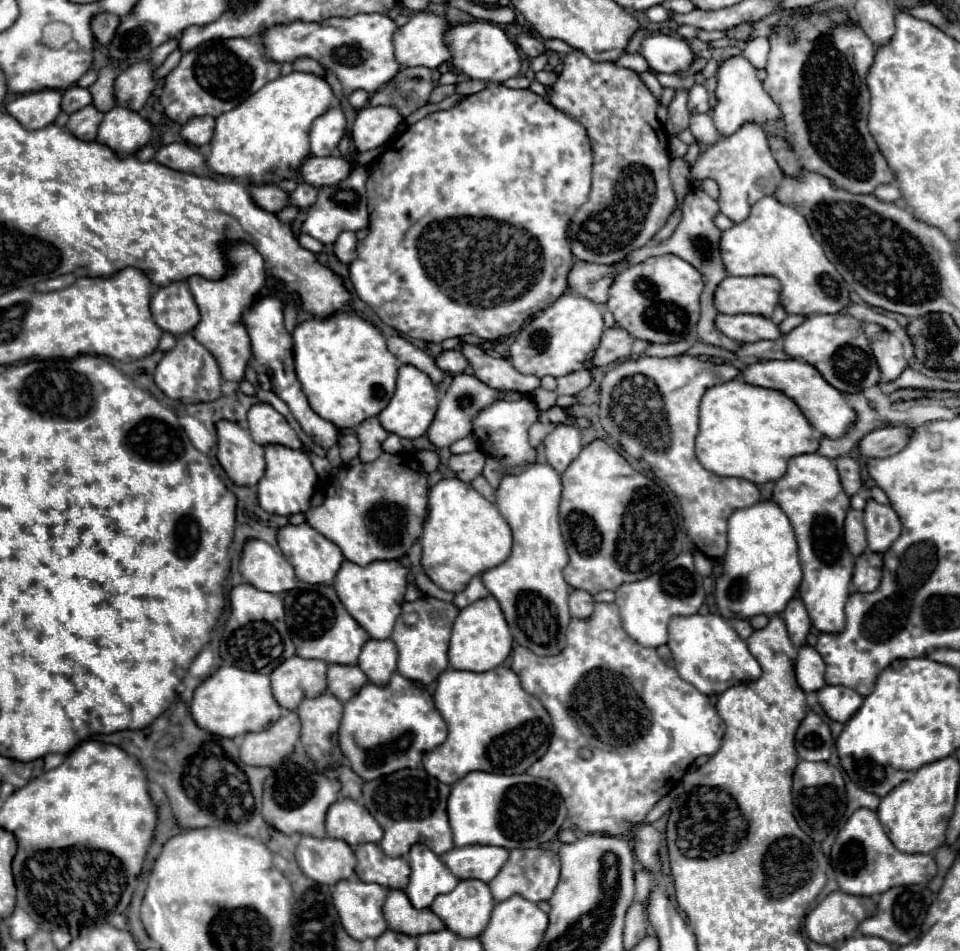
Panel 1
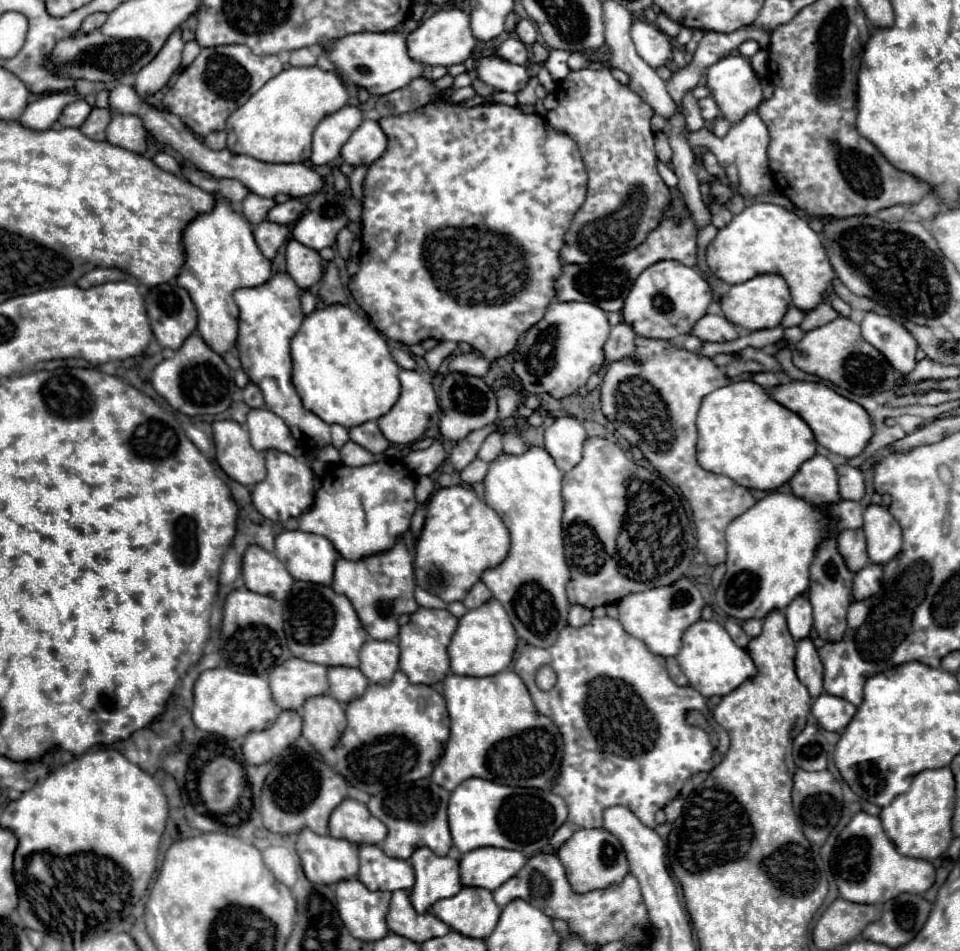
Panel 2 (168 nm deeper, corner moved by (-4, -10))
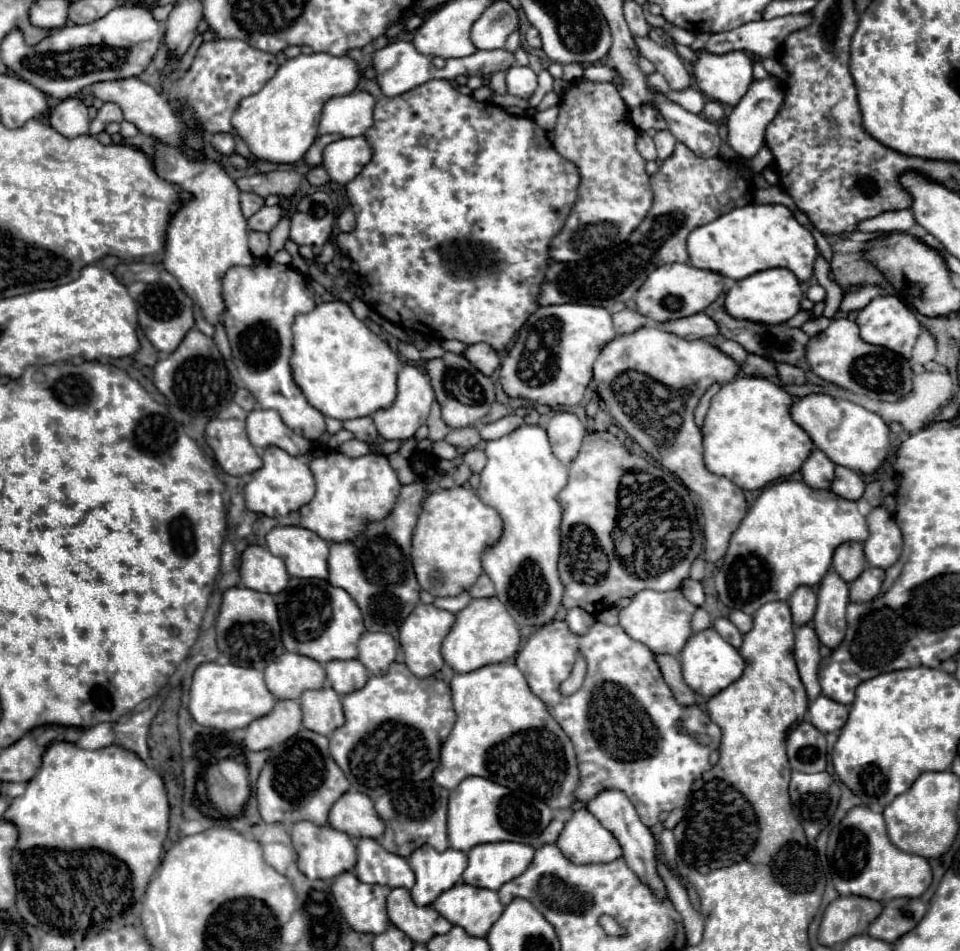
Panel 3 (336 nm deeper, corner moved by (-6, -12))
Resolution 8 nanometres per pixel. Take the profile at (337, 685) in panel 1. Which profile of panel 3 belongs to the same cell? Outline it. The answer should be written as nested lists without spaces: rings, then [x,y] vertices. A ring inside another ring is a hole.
[[[359,659],[329,661],[325,663],[325,671],[327,671],[327,681],[339,695],[351,693],[351,689],[359,689],[359,685],[363,685],[363,681],[367,681],[369,677],[365,665]]]

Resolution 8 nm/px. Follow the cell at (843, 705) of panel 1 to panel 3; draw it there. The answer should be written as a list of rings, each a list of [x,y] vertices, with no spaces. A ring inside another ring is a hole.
[[[819,695],[811,705],[809,705],[809,721],[821,731],[821,733],[837,733],[843,723],[847,721],[849,707]]]

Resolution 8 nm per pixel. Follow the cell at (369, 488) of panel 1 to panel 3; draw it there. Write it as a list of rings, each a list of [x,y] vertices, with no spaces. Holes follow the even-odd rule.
[[[329,451],[313,457],[309,467],[317,483],[317,493],[299,509],[301,527],[311,529],[331,543],[351,541],[351,537],[359,533],[359,525],[363,525],[363,521],[383,521],[383,517],[391,513],[401,489],[397,473],[381,453],[347,457],[339,451]]]

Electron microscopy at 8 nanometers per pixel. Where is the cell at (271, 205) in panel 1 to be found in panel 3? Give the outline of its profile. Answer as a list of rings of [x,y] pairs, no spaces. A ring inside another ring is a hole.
[[[241,193],[241,211],[245,217],[251,217],[263,207],[263,199],[255,193]]]

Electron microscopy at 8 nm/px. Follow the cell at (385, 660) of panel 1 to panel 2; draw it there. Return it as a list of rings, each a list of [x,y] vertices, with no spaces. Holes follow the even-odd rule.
[[[367,639],[359,653],[359,669],[371,683],[389,683],[399,669],[399,647],[393,641]]]

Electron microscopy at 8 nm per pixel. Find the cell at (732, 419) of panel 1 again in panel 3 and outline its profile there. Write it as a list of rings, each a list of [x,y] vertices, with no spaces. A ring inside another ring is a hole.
[[[737,377],[725,383],[711,399],[703,425],[703,461],[715,475],[725,475],[745,491],[763,489],[767,483],[799,471],[815,449],[807,433],[791,419],[793,397],[765,377]]]

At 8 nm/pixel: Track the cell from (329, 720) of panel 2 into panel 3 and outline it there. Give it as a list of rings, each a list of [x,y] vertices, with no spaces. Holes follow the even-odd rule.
[[[323,687],[317,691],[305,691],[301,695],[301,705],[303,705],[303,727],[305,729],[331,735],[339,725],[343,725],[341,697],[331,687]]]

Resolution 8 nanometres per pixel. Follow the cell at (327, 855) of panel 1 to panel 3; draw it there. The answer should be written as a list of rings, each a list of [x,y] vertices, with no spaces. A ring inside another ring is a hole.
[[[297,821],[291,825],[291,843],[299,855],[299,869],[309,879],[333,879],[343,871],[355,867],[355,841],[331,825],[315,825],[311,821]]]

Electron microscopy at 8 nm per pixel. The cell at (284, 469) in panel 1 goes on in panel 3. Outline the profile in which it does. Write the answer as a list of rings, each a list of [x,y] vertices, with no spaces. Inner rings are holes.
[[[271,445],[263,449],[263,465],[261,469],[251,473],[251,481],[245,485],[245,505],[255,513],[263,513],[269,517],[287,515],[303,507],[315,495],[315,479],[311,475],[309,465],[301,457],[293,457],[287,451]]]

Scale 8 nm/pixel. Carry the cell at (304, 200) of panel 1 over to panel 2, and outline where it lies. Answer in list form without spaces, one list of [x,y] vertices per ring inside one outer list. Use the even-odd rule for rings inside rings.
[[[289,199],[287,203],[281,203],[281,205],[275,205],[273,211],[269,211],[267,219],[269,221],[275,221],[275,223],[281,223],[281,225],[291,225],[299,219],[299,215],[305,211],[305,203],[299,201],[299,199]]]

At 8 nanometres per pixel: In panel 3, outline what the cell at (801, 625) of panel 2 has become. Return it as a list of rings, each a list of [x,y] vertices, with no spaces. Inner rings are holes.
[[[801,585],[799,589],[795,589],[795,593],[789,597],[789,607],[795,625],[803,625],[811,621],[811,617],[815,615],[815,601],[817,601],[817,593],[813,591],[813,587]]]

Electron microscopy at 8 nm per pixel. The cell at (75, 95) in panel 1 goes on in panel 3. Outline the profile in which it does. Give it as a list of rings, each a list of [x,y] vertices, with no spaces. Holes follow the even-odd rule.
[[[77,97],[57,103],[51,109],[49,125],[67,139],[87,135],[89,133],[89,115],[87,115],[85,103]]]

